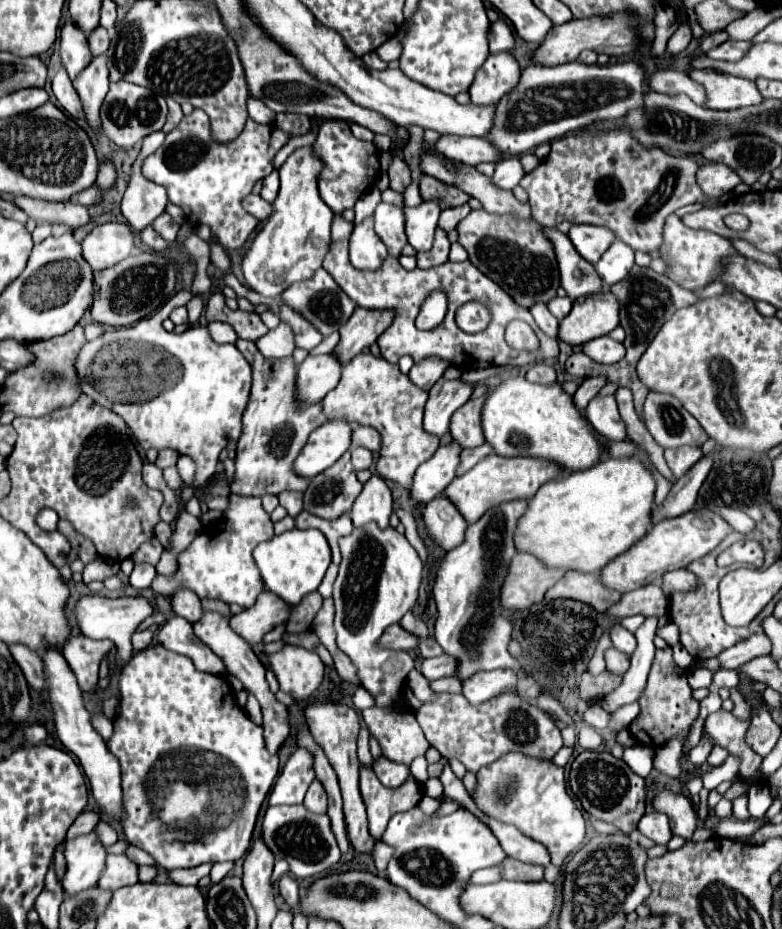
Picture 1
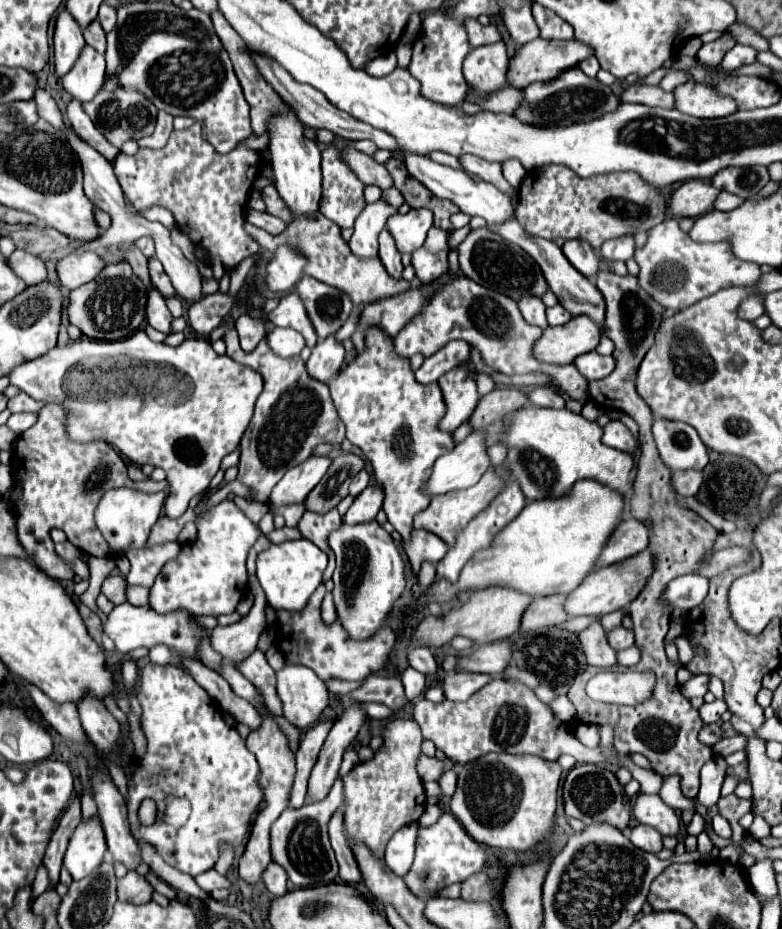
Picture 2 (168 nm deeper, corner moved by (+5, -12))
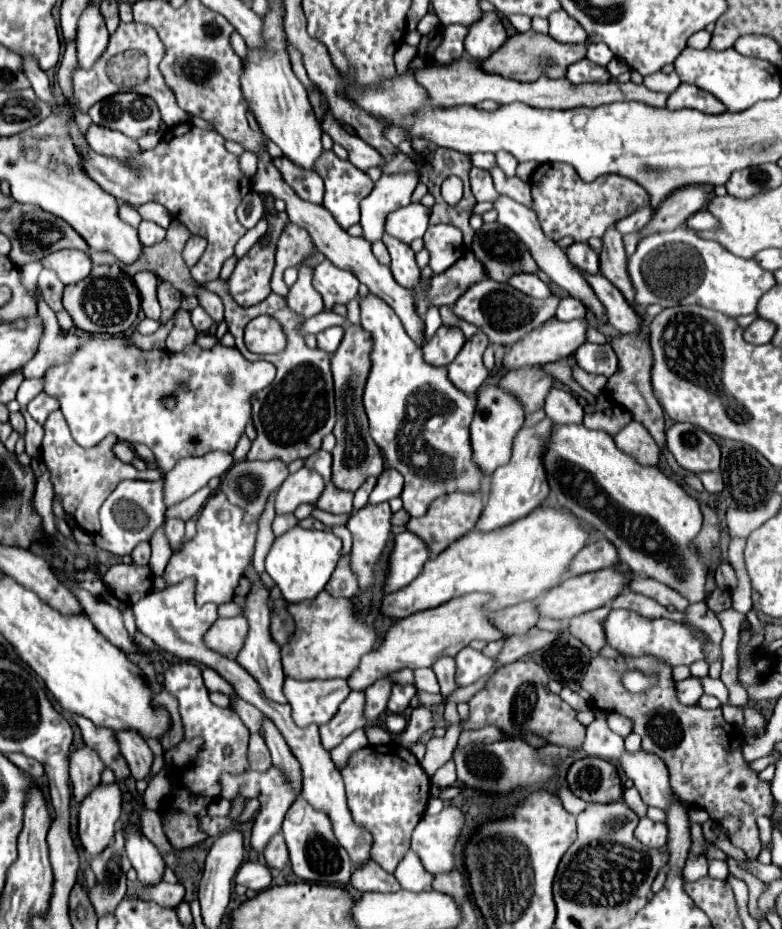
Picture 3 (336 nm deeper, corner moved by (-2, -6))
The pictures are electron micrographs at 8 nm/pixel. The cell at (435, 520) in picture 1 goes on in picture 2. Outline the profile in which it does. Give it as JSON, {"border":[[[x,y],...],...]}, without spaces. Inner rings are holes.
{"border":[[[413,531],[411,539],[401,541],[401,545],[407,553],[407,559],[409,559],[411,569],[413,569],[415,575],[419,573],[419,569],[425,561],[431,563],[431,565],[437,565],[449,549],[439,537],[435,537],[429,531]]]}

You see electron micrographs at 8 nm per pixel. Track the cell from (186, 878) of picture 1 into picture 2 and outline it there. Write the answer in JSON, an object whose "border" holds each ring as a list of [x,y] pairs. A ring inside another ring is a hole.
{"border":[[[215,869],[197,875],[195,881],[197,881],[197,885],[199,885],[203,891],[207,891],[207,893],[211,893],[211,891],[215,891],[215,889],[229,889],[229,887],[231,887],[229,879],[223,877],[223,875],[219,875]]]}

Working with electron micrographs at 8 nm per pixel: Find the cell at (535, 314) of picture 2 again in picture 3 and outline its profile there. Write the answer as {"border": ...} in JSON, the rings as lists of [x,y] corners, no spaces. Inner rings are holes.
{"border":[[[516,275],[516,279],[510,279],[508,285],[512,285],[514,289],[526,293],[528,297],[534,299],[548,299],[552,297],[550,287],[538,279],[538,275]]]}

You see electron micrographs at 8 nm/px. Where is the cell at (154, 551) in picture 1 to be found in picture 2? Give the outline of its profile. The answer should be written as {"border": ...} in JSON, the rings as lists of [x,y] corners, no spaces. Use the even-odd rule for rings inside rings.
{"border":[[[190,507],[181,517],[177,517],[177,519],[171,519],[171,517],[167,517],[167,515],[159,517],[159,519],[157,519],[157,525],[153,525],[153,529],[151,529],[147,547],[159,545],[159,543],[167,543],[167,541],[177,541],[177,535],[181,533],[183,525],[185,525],[187,521],[193,521],[193,519],[195,519],[195,512],[194,509]]]}

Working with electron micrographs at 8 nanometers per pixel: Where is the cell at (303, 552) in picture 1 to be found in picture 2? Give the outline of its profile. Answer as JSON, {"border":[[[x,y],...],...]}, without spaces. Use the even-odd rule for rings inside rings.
{"border":[[[305,539],[271,545],[269,549],[257,555],[257,579],[267,595],[267,603],[273,609],[301,611],[307,605],[313,591],[319,587],[325,567],[327,567],[327,553],[317,549],[317,545]]]}

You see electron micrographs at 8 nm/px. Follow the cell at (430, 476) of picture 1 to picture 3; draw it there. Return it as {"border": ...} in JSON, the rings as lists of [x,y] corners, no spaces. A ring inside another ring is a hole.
{"border":[[[482,385],[476,399],[478,399],[478,407],[474,421],[470,425],[472,461],[484,475],[492,475],[492,471],[498,465],[508,463],[512,451],[512,439],[524,423],[524,411],[518,399],[512,399],[512,395],[500,391],[496,385]]]}

